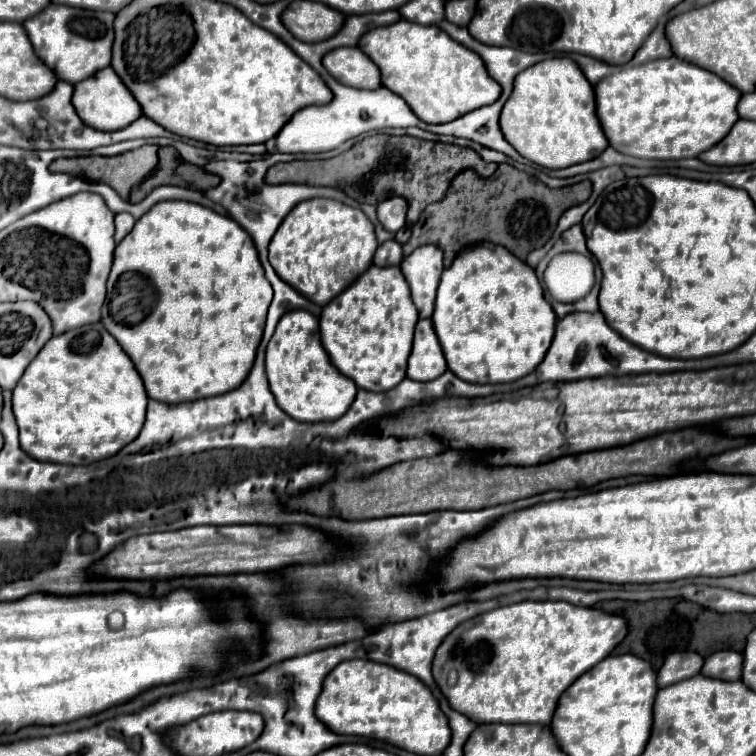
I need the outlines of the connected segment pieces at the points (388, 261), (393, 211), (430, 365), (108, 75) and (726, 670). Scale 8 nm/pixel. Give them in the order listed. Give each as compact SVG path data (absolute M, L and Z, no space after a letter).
M386 241L376 249L374 265L386 267L386 265L400 265L402 261L402 245L398 241Z
M390 197L378 205L378 219L386 231L396 233L406 223L406 201L402 197Z
M432 319L416 323L414 345L408 357L408 377L412 381L432 381L446 371L446 359L432 327Z
M110 67L98 71L96 75L88 77L86 81L80 81L78 85L74 85L72 105L78 113L78 117L86 125L96 127L100 131L118 131L144 115L138 101L134 101L134 95L130 93L130 89L126 89L126 85L122 85L122 81L118 81L118 75Z
M718 651L712 653L702 667L704 675L722 679L722 681L736 681L742 677L742 665L744 665L744 657L742 653L736 651Z

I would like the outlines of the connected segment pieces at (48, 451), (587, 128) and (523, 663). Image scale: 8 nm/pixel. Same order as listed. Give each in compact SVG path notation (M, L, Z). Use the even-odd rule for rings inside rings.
M92 323L52 337L20 377L12 403L20 427L20 447L30 457L64 465L88 465L112 457L114 451L138 437L146 419L148 393L118 341L106 333L102 323Z
M568 57L544 59L516 75L514 91L500 115L500 127L506 141L522 157L548 169L590 161L610 145L596 115L594 85Z
M520 601L520 603L512 603L512 605L506 605L506 607L498 607L498 609L492 609L484 615L478 615L470 621L464 621L462 625L458 625L438 647L436 651L436 657L434 657L434 663L432 663L432 673L434 673L434 679L440 687L440 691L446 695L446 699L450 701L450 705L460 711L462 715L466 715L468 719L476 721L476 723L542 723L542 725L548 725L554 717L554 709L558 707L558 699L560 695L564 693L564 689L568 689L582 673L586 673L588 669L592 669L598 661L602 661L604 657L608 657L612 653L612 649L628 635L628 623L624 617L620 615L610 615L610 613L604 613L600 609L592 609L592 607L578 607L578 605L572 605L572 603L566 603L566 601ZM452 671L458 673L458 679L456 679L456 685L452 687L450 683L450 675Z

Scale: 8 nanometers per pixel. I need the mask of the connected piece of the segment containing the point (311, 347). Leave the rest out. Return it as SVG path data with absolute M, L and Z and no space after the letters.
M304 309L286 313L286 317L278 321L274 337L266 349L266 373L278 405L296 421L316 423L342 417L342 413L352 405L358 389L354 381L338 373L332 365L320 343L318 319Z

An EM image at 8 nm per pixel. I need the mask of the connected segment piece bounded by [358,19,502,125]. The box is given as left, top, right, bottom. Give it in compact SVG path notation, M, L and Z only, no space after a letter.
M402 19L394 25L376 27L376 29L368 31L362 37L362 45L358 45L358 47L380 67L382 85L388 87L390 91L394 91L396 95L400 95L424 123L434 123L434 125L450 123L456 117L462 117L474 109L492 105L502 95L500 83L488 75L486 65L480 59L480 55L474 53L472 49L460 45L458 41L454 41L448 33L444 33L436 25L424 27L424 25Z

